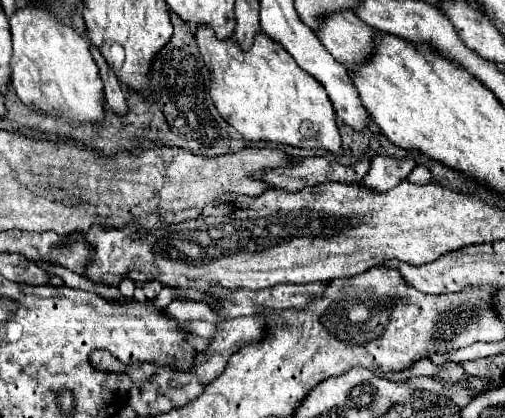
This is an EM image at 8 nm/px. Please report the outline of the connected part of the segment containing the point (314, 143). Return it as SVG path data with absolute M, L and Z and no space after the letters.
M204 25L196 29L196 41L210 73L212 101L244 141L274 141L290 147L324 149L334 155L344 153L336 113L326 91L296 65L282 45L258 33L250 51L242 51L232 39L218 41Z

